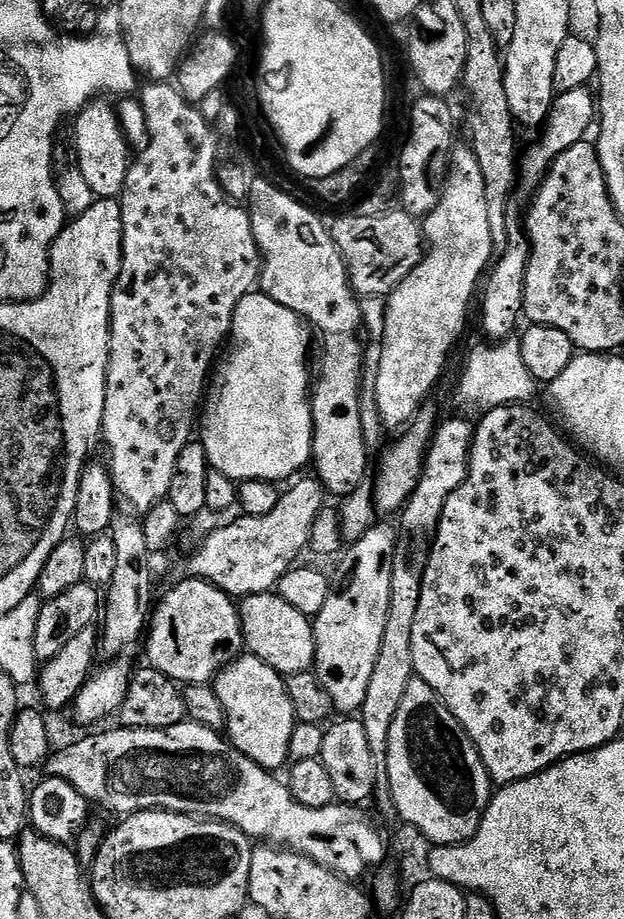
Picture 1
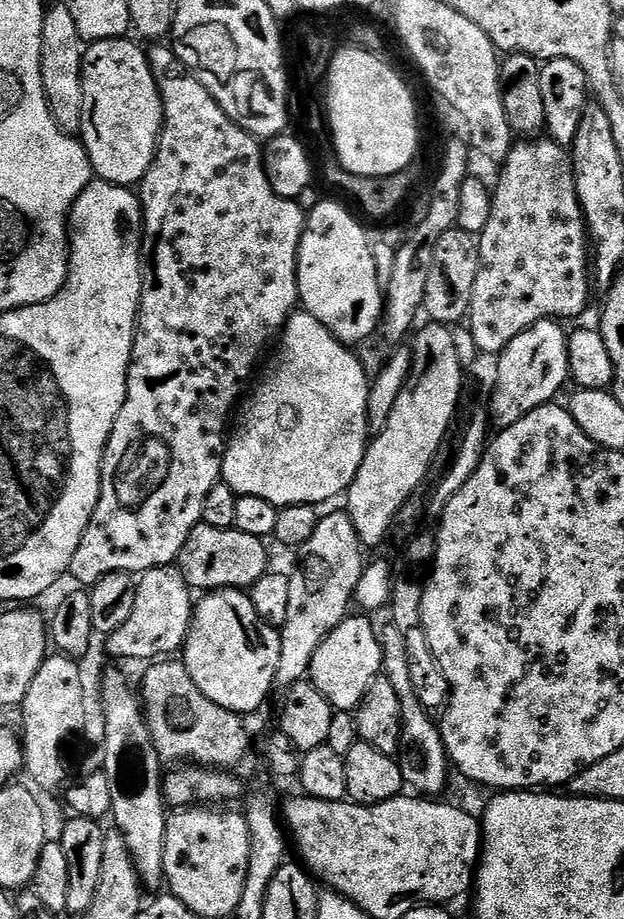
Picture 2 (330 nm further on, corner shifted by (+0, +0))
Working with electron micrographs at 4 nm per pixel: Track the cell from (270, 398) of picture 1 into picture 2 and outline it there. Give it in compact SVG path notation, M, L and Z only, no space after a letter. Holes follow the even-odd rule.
M303 310L293 311L289 316L279 344L276 357L269 362L260 381L259 376L255 381L256 389L252 393L249 391L248 401L246 396L239 405L222 457L222 480L236 491L237 496L266 498L266 502L280 508L289 508L291 504L323 506L327 500L347 493L358 466L362 466L364 451L370 443L367 416L370 376L364 373L351 347L335 340L318 318Z

